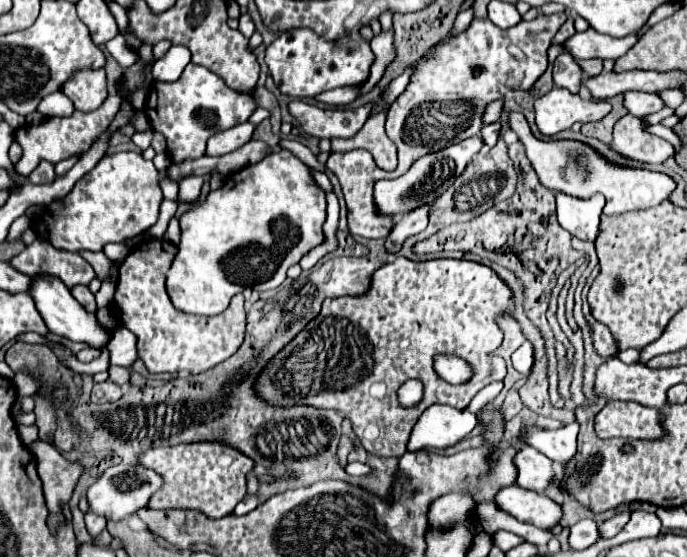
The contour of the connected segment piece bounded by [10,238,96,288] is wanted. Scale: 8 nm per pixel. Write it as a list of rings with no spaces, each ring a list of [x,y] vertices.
[[[36,238],[30,246],[26,246],[16,258],[12,258],[10,264],[32,278],[42,274],[56,276],[68,288],[74,288],[78,284],[88,286],[92,278],[96,278],[96,272],[80,254],[54,250],[52,246],[46,246],[42,238]]]

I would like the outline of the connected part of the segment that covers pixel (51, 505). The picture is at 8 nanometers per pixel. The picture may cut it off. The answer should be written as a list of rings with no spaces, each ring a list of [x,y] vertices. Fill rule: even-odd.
[[[41,441],[30,446],[37,460],[37,472],[44,484],[44,496],[48,506],[48,526],[50,532],[56,534],[60,524],[66,522],[62,514],[62,504],[66,504],[84,472],[84,466],[78,462],[70,462],[64,458],[54,446]]]

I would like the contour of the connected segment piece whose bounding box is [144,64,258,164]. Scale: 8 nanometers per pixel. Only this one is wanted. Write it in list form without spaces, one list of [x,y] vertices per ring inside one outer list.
[[[188,64],[184,68],[182,76],[176,82],[154,82],[152,84],[150,94],[146,98],[144,114],[146,114],[152,130],[160,132],[164,136],[164,140],[166,140],[166,152],[168,152],[170,160],[174,164],[178,164],[178,162],[184,162],[184,160],[206,156],[206,142],[208,142],[210,136],[214,136],[216,132],[228,130],[228,128],[232,128],[236,124],[246,122],[256,108],[258,108],[258,100],[256,100],[254,94],[234,92],[212,70],[208,70],[204,66],[198,66],[198,64]]]

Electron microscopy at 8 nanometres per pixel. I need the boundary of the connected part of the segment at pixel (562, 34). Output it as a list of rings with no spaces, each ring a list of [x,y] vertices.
[[[568,18],[566,22],[564,22],[564,26],[558,30],[558,34],[554,36],[554,40],[552,40],[552,44],[564,44],[570,36],[574,36],[576,34],[576,30],[574,30],[574,20],[572,18]]]

